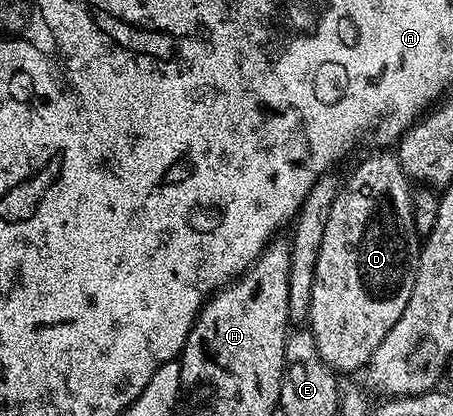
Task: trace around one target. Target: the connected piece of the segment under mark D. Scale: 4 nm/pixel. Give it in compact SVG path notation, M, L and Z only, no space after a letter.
M386 149L379 150L374 154L378 155L368 156L351 173L350 180L347 183L345 181L341 184L339 193L332 202L332 211L329 214L328 225L325 226L324 230L324 239L320 244L319 256L316 259L315 280L312 283L312 297L308 316L308 329L314 335L316 349L320 349L320 357L336 373L358 371L361 367L363 370L369 364L372 353L376 353L376 345L380 345L380 341L384 341L384 337L388 337L388 329L392 329L392 325L396 325L396 321L400 321L400 313L404 313L404 305L408 305L408 297L412 297L412 285L416 277L416 269L418 268L420 236L416 225L412 221L412 201L410 200L410 192L412 190L411 180L402 172L397 154L391 153Z

